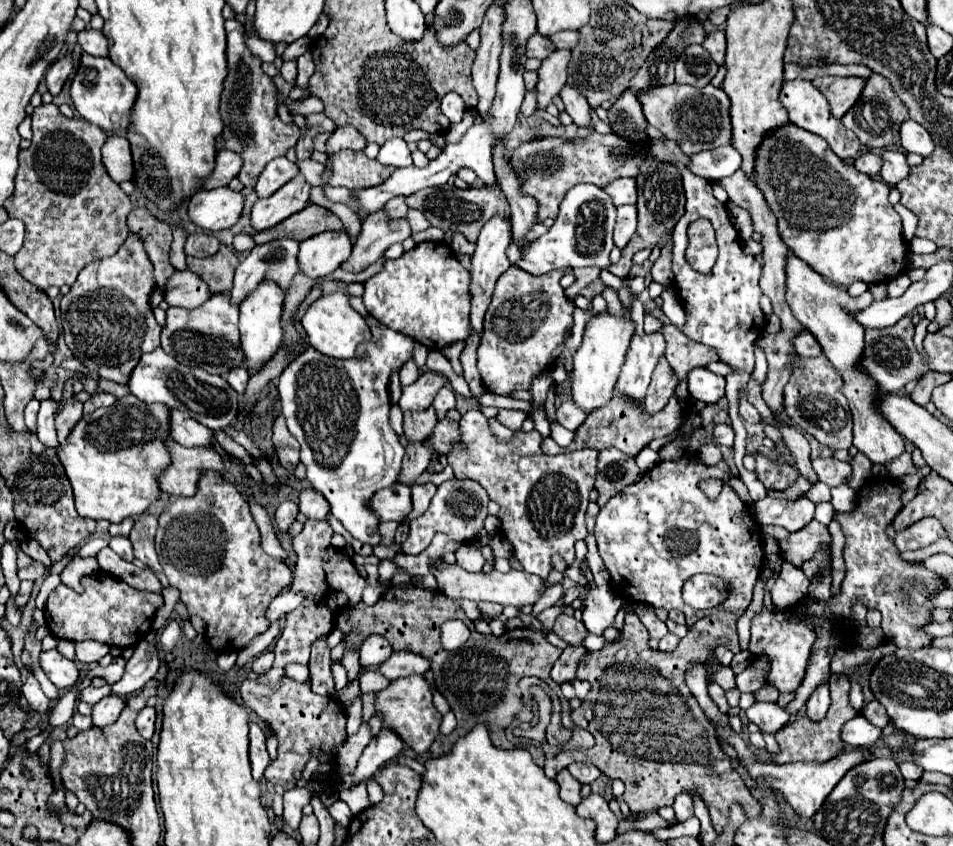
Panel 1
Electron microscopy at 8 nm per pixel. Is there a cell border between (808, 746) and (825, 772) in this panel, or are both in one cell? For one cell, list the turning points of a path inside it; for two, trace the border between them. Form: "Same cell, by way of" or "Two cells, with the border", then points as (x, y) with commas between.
Two cells, with the border (767, 761), (780, 765), (795, 762), (827, 763), (835, 759), (847, 748)

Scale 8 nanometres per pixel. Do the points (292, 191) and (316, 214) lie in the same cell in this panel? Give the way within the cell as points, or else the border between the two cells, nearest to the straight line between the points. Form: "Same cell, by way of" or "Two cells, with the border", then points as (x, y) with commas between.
Two cells, with the border (253, 232), (261, 233), (275, 227), (290, 215), (304, 209), (309, 202)

